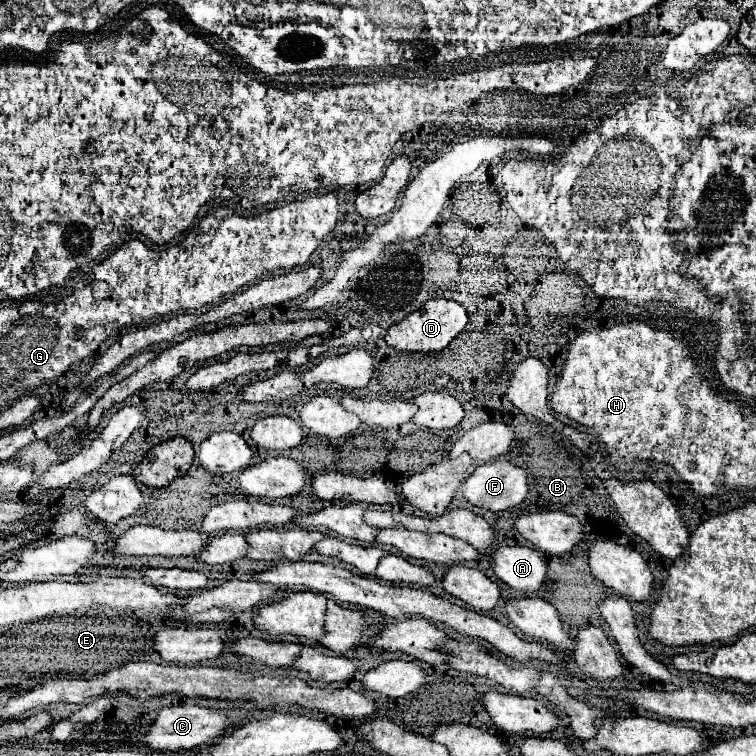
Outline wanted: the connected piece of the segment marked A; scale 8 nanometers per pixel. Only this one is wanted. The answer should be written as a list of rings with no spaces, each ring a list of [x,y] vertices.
[[[500,546],[490,552],[494,574],[512,590],[534,594],[546,584],[546,562],[542,554],[526,546]]]

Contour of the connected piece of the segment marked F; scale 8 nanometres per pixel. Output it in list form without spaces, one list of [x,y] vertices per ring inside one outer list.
[[[494,460],[478,466],[464,482],[464,498],[494,512],[518,506],[528,496],[528,476],[524,468]]]

